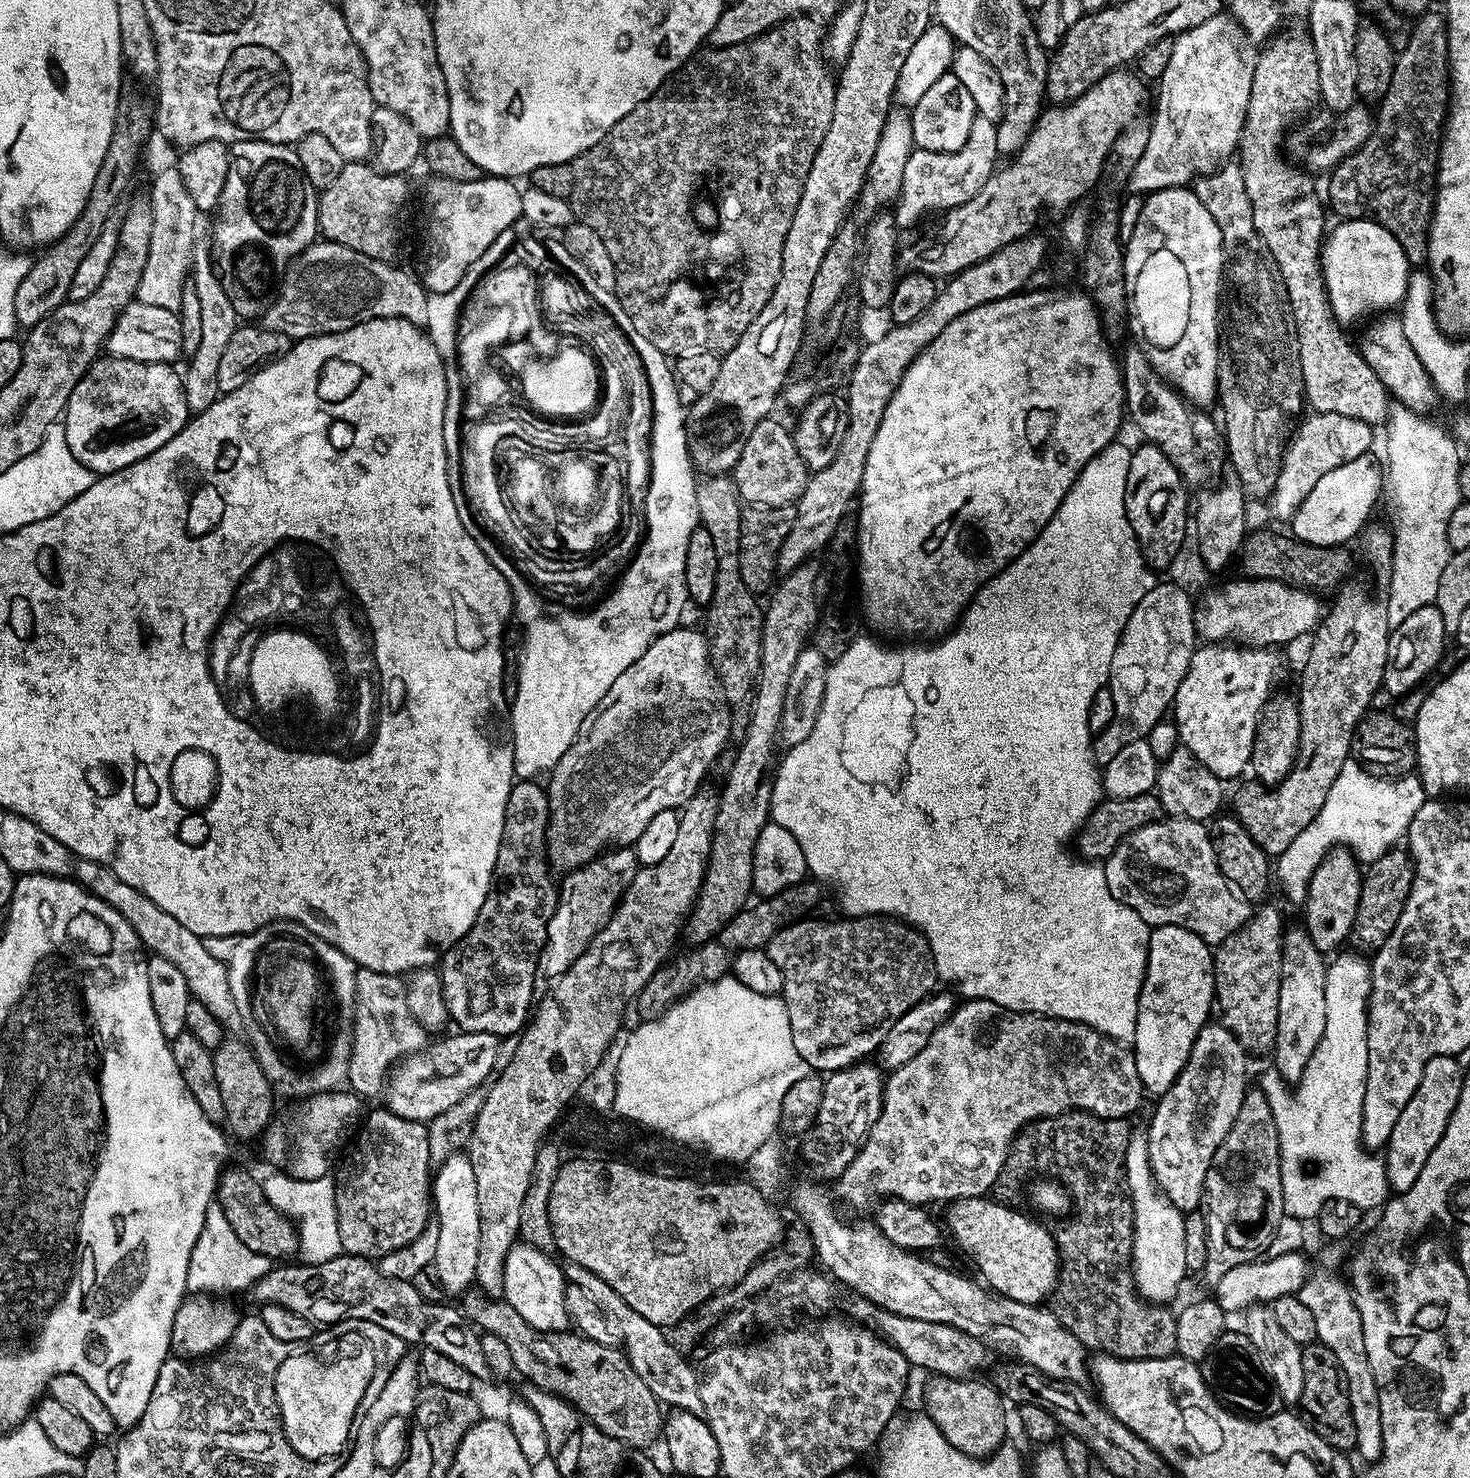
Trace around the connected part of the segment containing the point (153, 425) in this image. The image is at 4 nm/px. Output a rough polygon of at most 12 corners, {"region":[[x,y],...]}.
{"region":[[94,361],[62,417],[74,458],[117,472],[190,419],[181,373]]}

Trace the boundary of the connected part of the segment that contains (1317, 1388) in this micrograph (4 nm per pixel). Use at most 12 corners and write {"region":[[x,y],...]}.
{"region":[[1303,1345],[1298,1404],[1313,1431],[1345,1454],[1358,1430],[1338,1358]]}

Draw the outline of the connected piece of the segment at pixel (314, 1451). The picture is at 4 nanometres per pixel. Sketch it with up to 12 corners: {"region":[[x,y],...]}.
{"region":[[375,1326],[276,1372],[298,1455],[345,1451],[379,1358]]}

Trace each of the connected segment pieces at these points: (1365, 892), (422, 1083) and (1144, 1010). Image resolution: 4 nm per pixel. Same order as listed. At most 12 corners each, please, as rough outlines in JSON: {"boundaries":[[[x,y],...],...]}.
{"boundaries":[[[1400,846],[1367,865],[1354,940],[1375,950],[1410,898],[1415,869]],[[460,1032],[391,1073],[386,1108],[429,1122],[487,1085],[501,1037]],[[1151,929],[1134,1041],[1149,1093],[1188,1065],[1216,1000],[1214,952]]]}

